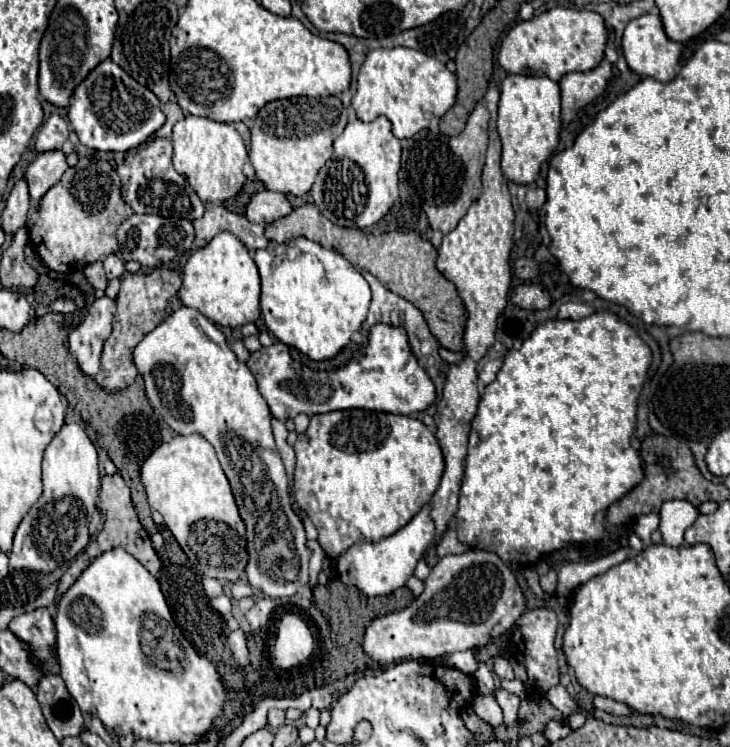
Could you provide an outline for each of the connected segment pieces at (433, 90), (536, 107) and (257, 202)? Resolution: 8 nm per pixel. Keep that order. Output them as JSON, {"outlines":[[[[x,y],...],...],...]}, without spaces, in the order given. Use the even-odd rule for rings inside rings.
{"outlines":[[[[379,48],[371,50],[359,70],[357,92],[351,106],[361,122],[387,116],[397,138],[413,138],[429,126],[431,116],[441,118],[455,102],[455,76],[437,58],[411,48]]],[[[509,74],[501,84],[499,118],[497,118],[497,132],[503,144],[503,156],[501,156],[503,174],[517,184],[533,182],[539,174],[541,164],[557,148],[559,130],[561,130],[559,84],[549,80],[547,76]]],[[[261,190],[257,192],[245,208],[245,218],[255,224],[269,224],[291,212],[291,202],[281,192]]]]}

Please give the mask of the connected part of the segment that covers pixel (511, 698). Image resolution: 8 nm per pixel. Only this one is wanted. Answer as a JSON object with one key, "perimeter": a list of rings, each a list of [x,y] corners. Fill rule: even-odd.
{"perimeter":[[[495,690],[493,696],[495,696],[497,704],[501,706],[501,710],[505,714],[505,724],[507,726],[513,726],[517,722],[517,710],[519,710],[521,698],[517,694],[507,692],[507,690]]]}

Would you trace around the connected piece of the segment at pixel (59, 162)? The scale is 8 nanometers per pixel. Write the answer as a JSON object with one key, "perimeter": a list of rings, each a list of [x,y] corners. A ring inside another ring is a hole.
{"perimeter":[[[51,150],[51,152],[41,152],[37,158],[29,164],[25,172],[25,180],[29,182],[29,194],[33,198],[33,204],[41,200],[41,196],[59,182],[63,172],[67,170],[65,154],[61,150]]]}

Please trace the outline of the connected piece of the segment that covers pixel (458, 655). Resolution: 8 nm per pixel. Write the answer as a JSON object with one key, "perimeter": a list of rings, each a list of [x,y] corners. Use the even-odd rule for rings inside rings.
{"perimeter":[[[465,650],[465,652],[453,652],[449,656],[443,658],[443,666],[449,668],[457,668],[465,674],[473,674],[477,670],[477,660],[475,660],[475,652],[473,650]]]}

